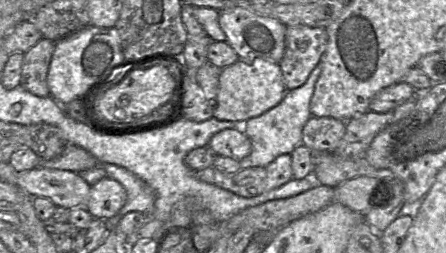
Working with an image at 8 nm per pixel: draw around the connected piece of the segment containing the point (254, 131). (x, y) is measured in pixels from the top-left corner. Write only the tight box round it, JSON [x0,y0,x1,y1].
[244,63,322,166]

